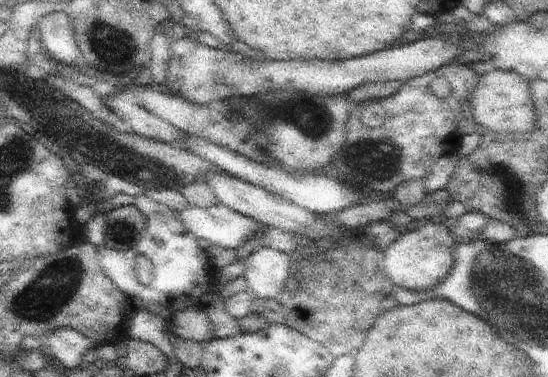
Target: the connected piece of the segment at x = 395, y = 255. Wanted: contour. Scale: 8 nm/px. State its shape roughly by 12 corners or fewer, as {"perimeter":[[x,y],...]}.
{"perimeter":[[423,221],[383,248],[385,272],[410,290],[448,278],[455,238]]}

